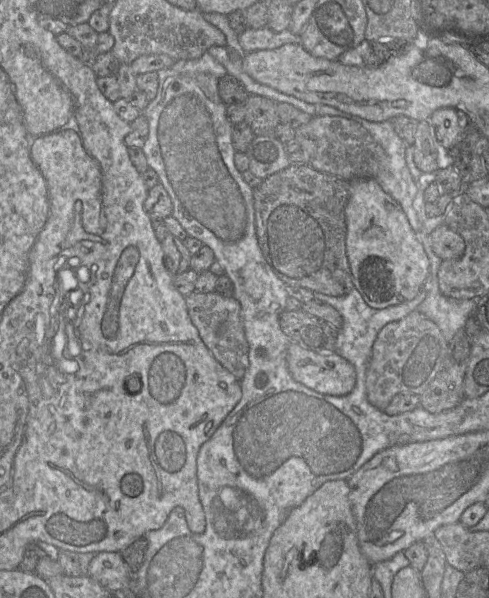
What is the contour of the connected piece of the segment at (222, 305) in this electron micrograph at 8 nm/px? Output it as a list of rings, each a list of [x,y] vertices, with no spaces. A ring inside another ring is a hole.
[[[195,291],[185,297],[185,302],[191,322],[198,330],[205,346],[227,371],[241,381],[249,365],[249,345],[245,336],[239,302],[234,297],[223,297],[217,292],[199,293]]]

